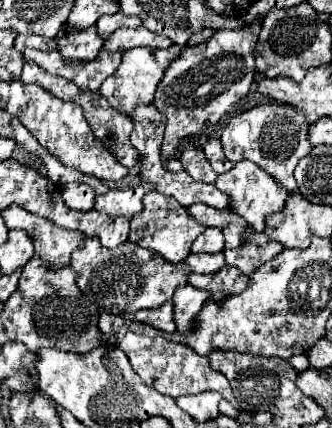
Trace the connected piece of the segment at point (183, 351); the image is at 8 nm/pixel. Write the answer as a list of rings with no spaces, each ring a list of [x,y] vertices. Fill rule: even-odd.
[[[127,333],[119,347],[125,351],[125,355],[129,357],[135,373],[153,389],[171,395],[171,397],[179,397],[179,395],[193,395],[193,393],[203,393],[203,391],[219,391],[227,401],[231,401],[235,407],[239,407],[233,389],[227,381],[225,375],[213,371],[209,367],[209,357],[195,353],[193,349],[189,349],[187,345],[175,343],[175,341],[165,341],[165,339],[157,339],[157,337],[145,337],[145,335],[135,335],[135,333]]]

